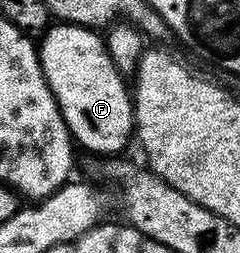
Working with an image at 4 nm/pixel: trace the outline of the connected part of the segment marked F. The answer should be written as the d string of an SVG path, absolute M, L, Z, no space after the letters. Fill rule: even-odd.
M56 22L42 32L38 40L37 50L39 64L43 70L43 81L49 85L55 106L63 114L63 120L69 130L71 138L80 148L92 151L98 157L115 157L127 147L127 138L132 138L135 126L135 105L132 92L129 90L128 80L118 71L117 65L109 57L106 42L99 39L94 30L81 27L77 23Z

